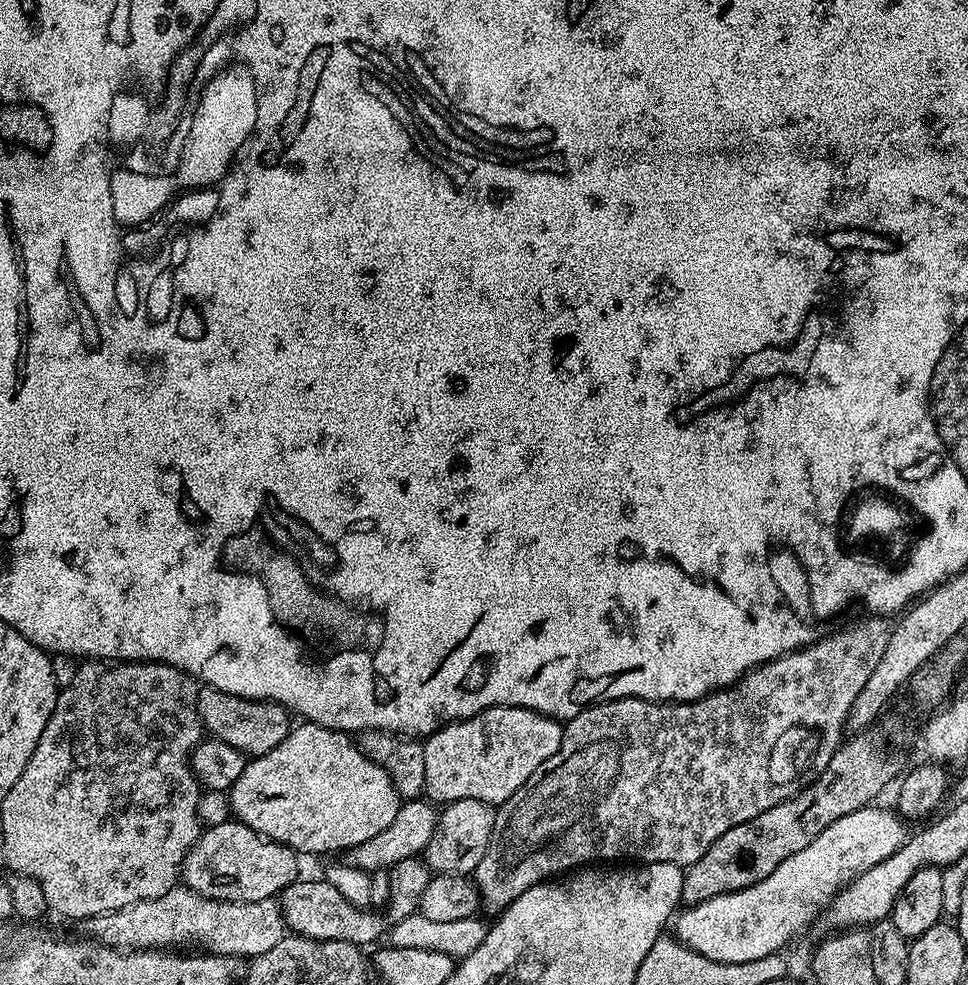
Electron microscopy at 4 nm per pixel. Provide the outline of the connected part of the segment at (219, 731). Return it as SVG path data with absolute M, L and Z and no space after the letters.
M211 686L201 687L198 710L200 721L215 739L230 742L230 746L248 758L274 750L274 746L278 746L278 742L282 742L282 738L286 738L290 731L290 713L280 704L272 700L245 700L243 696L226 694Z

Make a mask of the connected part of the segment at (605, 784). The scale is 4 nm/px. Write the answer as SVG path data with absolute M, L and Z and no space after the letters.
M868 614L865 620L848 624L845 628L830 633L825 640L824 637L817 639L814 644L797 648L795 652L787 652L768 664L761 664L751 672L745 672L735 684L709 692L701 700L657 702L627 696L621 700L601 700L598 704L583 708L573 720L563 725L564 733L558 750L554 750L554 754L550 754L550 758L546 758L546 762L542 762L542 766L538 766L534 774L530 774L528 781L514 790L514 794L510 794L510 798L506 798L506 802L495 809L496 821L493 833L490 834L489 846L474 873L474 883L480 892L483 911L499 914L510 906L510 902L514 902L514 898L518 898L518 894L526 894L530 886L542 884L593 862L670 862L681 866L693 864L698 862L698 858L702 858L702 854L706 854L706 850L710 850L714 842L718 842L718 838L722 838L722 834L726 834L726 830L742 822L750 822L750 818L758 818L758 814L762 814L770 806L776 806L795 796L801 788L824 773L845 739L848 715L852 712L854 698L858 698L862 686L866 686L874 666L878 666L878 658L882 658L882 650L886 650L886 642L890 642L892 628L884 620L887 619L883 615Z

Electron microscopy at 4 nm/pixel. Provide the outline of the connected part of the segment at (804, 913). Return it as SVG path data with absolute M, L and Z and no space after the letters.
M880 806L859 808L846 818L830 822L810 846L790 854L762 882L685 907L675 917L675 935L686 947L724 963L744 963L787 949L787 944L815 916L817 919L852 879L890 858L908 839L909 825L895 811L876 807Z

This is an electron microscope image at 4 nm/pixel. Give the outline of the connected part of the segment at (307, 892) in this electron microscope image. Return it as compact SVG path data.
M297 878L293 884L286 886L278 897L278 902L285 914L286 924L293 933L309 936L315 940L337 940L361 946L375 945L380 935L385 935L386 924L376 912L367 907L350 902L328 884L327 880L304 880Z

